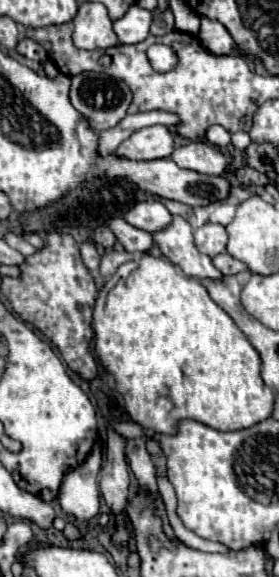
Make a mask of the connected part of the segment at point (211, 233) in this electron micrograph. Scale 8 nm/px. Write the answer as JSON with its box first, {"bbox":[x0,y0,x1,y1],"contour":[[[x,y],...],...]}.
{"bbox":[194,223,228,257],"contour":[[[204,223],[194,231],[194,243],[198,251],[208,257],[216,257],[218,253],[224,253],[226,241],[228,241],[226,229],[216,223]]]}

